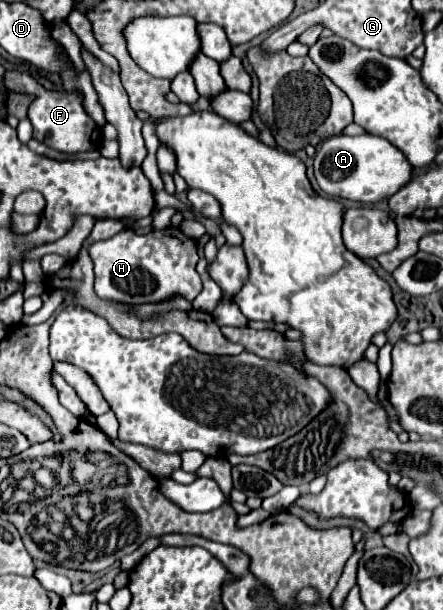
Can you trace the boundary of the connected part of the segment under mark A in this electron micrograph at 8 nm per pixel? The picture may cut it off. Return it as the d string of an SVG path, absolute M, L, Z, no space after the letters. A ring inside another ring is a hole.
M375 134L361 136L331 136L323 140L315 154L315 178L319 188L337 198L347 198L361 204L373 204L391 198L413 178L413 168L407 164L403 152L399 152L389 140Z

